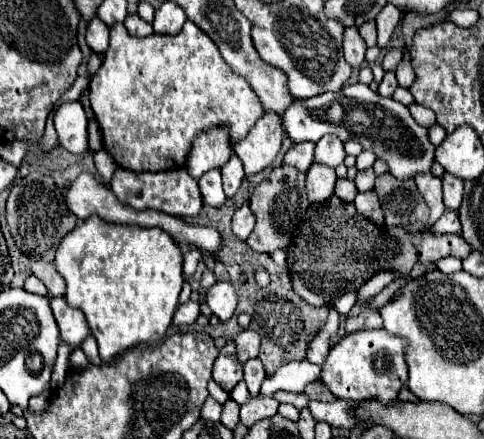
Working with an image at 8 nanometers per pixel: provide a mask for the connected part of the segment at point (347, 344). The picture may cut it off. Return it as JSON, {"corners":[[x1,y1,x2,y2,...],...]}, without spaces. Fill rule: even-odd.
{"corners":[[384,328,350,332,340,342,330,346,326,362,322,364,320,380,340,400,356,404,364,400,378,400,388,406,398,398,400,388,408,380,406,344,408,342,404,338,392,336]]}

